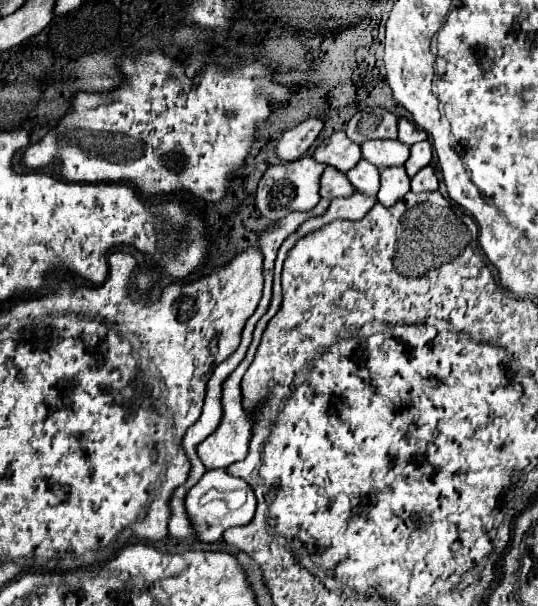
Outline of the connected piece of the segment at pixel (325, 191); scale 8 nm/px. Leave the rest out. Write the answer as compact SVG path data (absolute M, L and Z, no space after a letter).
M326 168L322 178L320 178L320 196L334 200L334 198L342 198L342 196L352 196L354 194L354 186L350 184L350 180L346 180L346 174L338 172L336 168Z

